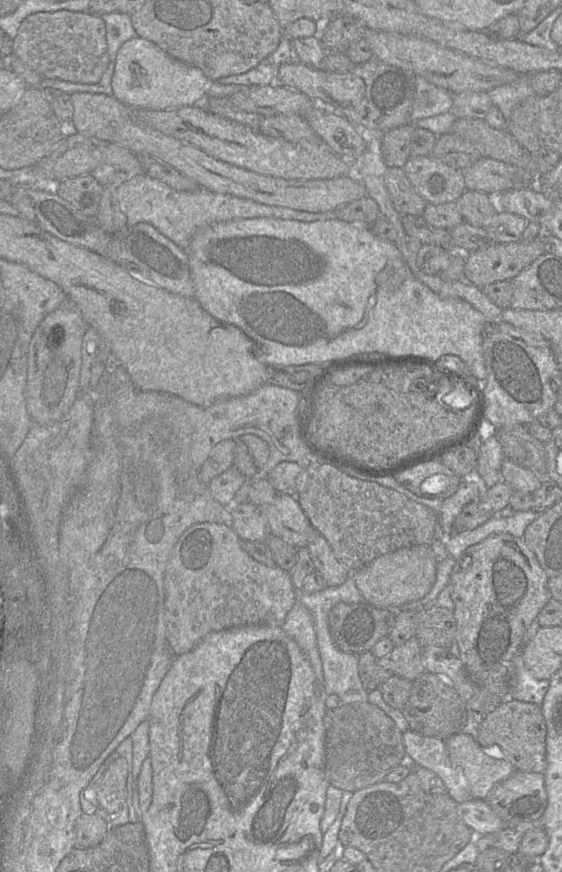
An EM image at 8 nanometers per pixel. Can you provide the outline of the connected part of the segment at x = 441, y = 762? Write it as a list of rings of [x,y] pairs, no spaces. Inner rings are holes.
[[[411,730],[403,732],[403,740],[410,764],[434,772],[445,784],[447,794],[457,803],[472,799],[468,783],[453,764],[445,740]]]

